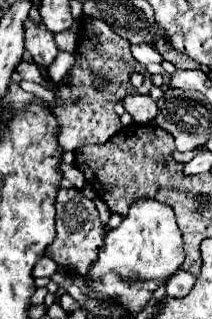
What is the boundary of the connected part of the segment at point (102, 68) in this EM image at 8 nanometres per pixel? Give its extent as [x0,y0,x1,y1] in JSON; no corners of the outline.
[49,18,151,152]

